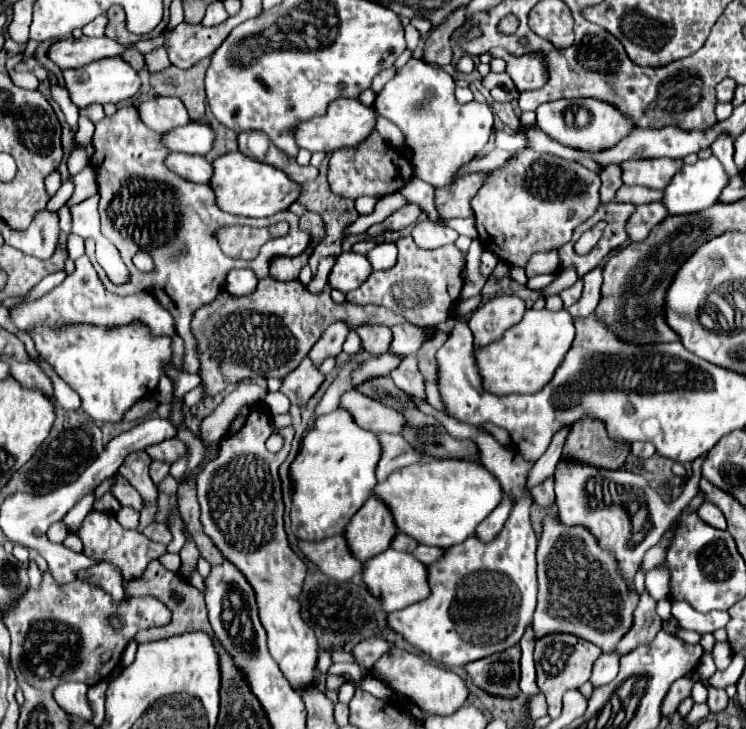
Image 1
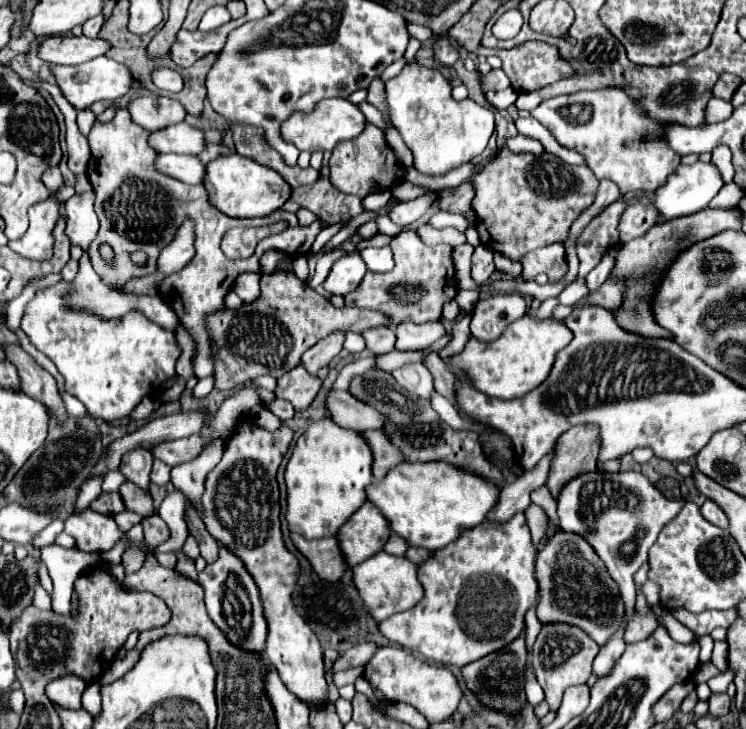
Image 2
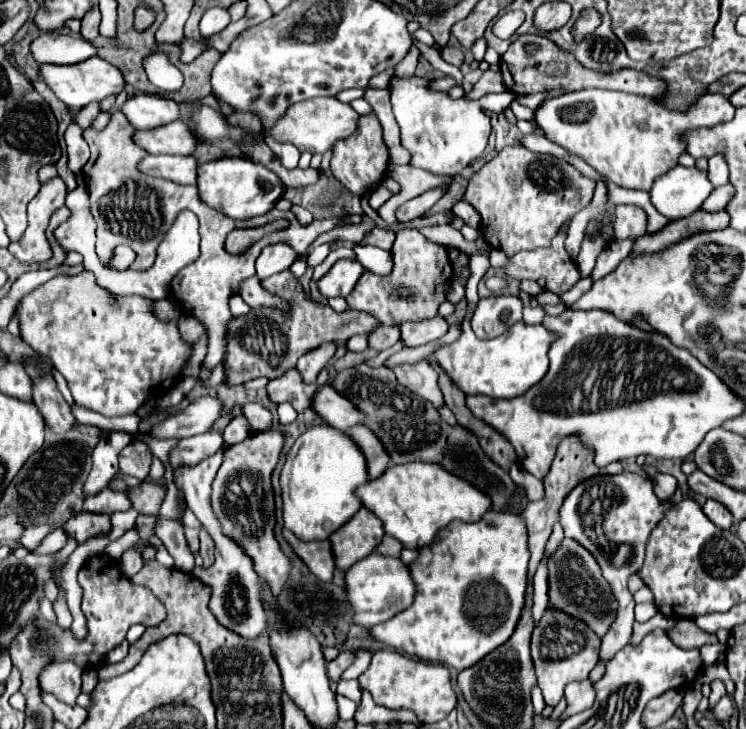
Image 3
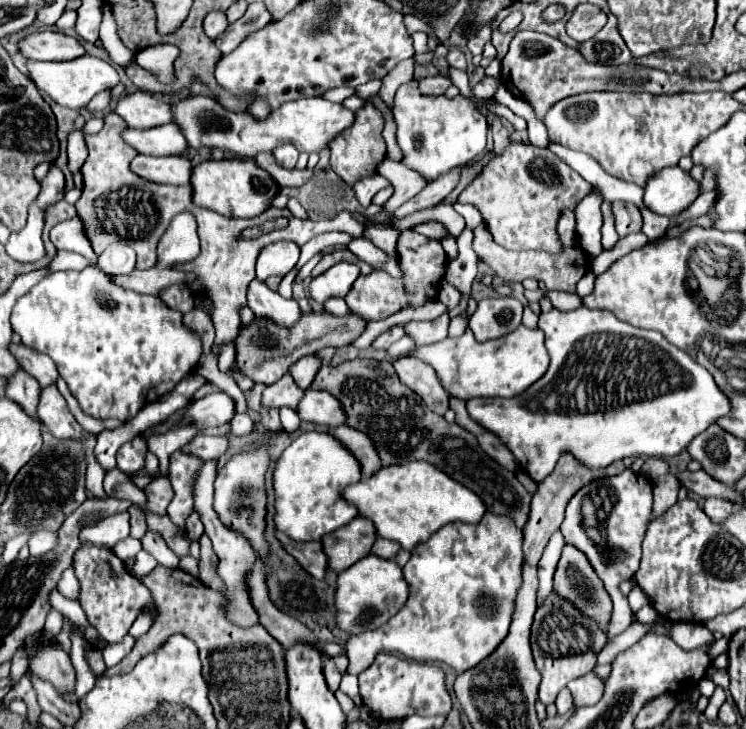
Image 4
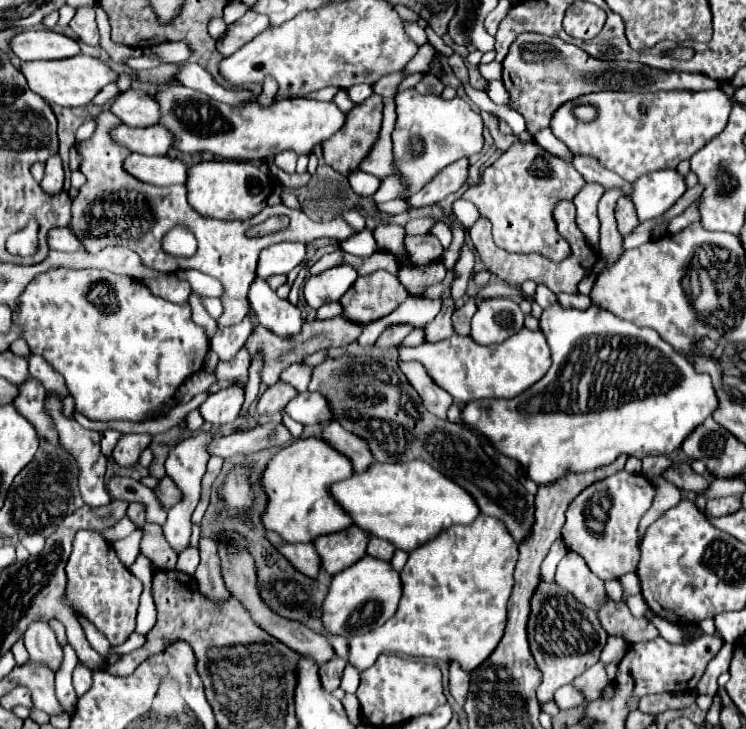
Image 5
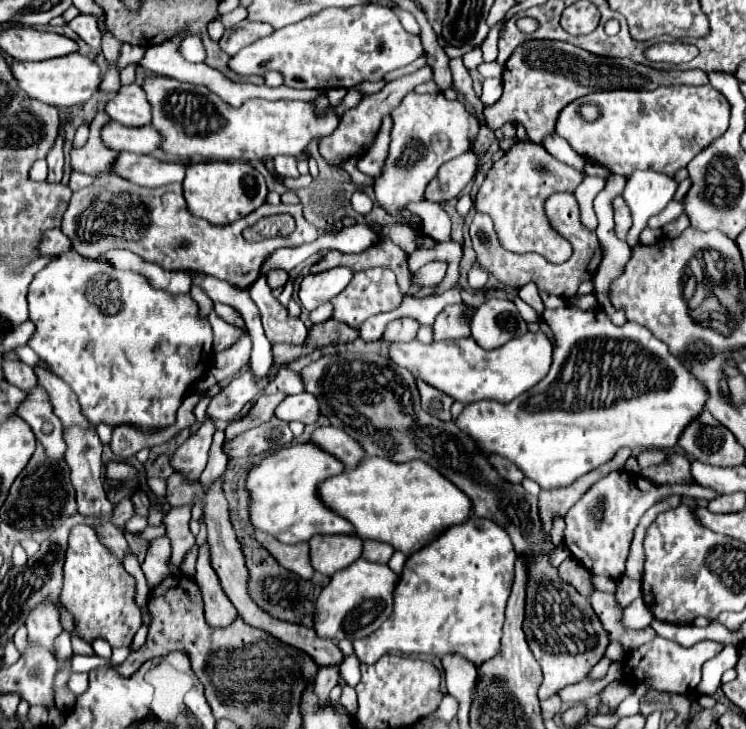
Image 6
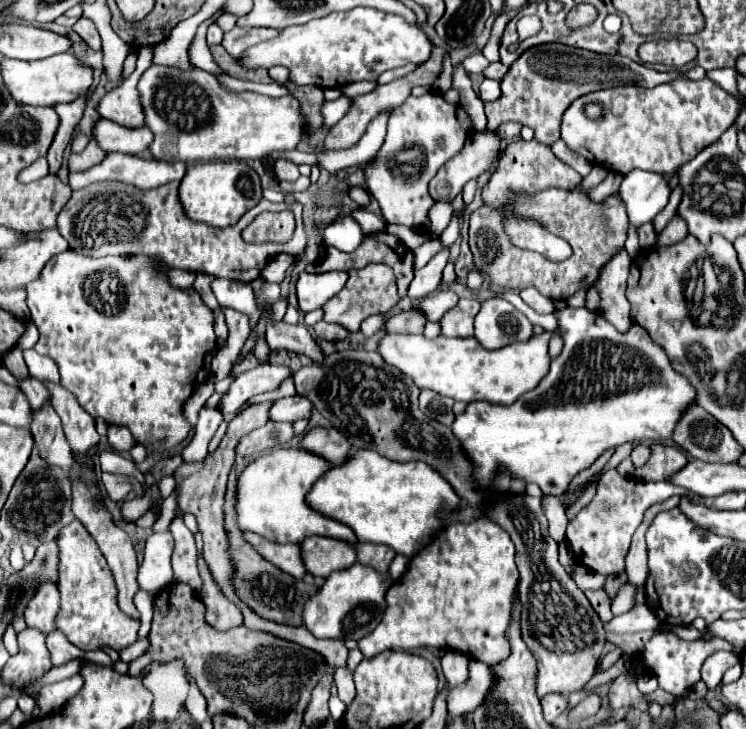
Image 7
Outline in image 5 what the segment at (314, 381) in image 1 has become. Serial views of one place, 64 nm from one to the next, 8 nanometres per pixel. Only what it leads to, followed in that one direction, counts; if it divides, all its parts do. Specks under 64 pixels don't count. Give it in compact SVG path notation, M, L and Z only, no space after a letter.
M276 382L274 386L266 388L266 392L258 398L258 412L260 414L272 414L286 408L286 404L298 394L292 384L288 382Z

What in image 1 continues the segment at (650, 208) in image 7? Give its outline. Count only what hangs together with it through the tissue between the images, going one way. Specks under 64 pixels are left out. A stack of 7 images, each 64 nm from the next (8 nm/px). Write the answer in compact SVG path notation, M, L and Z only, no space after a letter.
M716 156L684 166L664 190L664 206L670 214L694 214L714 206L728 186L730 176Z

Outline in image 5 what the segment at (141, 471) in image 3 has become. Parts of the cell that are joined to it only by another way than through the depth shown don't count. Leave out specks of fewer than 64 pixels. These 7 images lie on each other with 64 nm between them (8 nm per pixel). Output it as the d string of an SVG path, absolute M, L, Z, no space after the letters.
M126 434L114 448L112 458L116 460L118 466L130 468L138 464L138 458L144 448L150 445L150 434Z

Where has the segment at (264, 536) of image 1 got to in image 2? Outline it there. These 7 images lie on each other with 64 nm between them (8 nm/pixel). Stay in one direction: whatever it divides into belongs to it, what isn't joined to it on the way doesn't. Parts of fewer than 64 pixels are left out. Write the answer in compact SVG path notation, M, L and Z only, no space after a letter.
M242 416L236 424L236 434L232 434L224 444L222 460L206 476L202 494L202 520L206 530L224 548L236 554L244 568L252 574L260 590L264 618L268 622L266 656L278 668L280 678L286 682L288 690L310 704L322 702L328 692L320 642L292 602L292 592L300 576L300 564L284 546L280 530L280 494L276 470L286 456L290 442L292 430L288 426L282 426L276 432L268 432L256 426L250 416Z

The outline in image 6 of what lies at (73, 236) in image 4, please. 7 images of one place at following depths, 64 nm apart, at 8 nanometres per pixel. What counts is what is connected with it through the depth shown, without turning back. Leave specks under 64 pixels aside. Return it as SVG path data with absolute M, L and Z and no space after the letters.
M58 228L54 230L46 230L46 234L42 236L42 242L40 242L40 254L46 256L58 256L58 254L64 254L64 252L70 252L72 250L72 240Z

